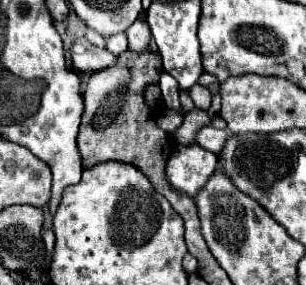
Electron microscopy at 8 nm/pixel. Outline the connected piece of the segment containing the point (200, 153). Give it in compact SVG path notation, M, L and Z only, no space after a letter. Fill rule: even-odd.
M178 144L166 162L166 180L172 190L196 200L200 188L218 166L218 156L198 144Z

